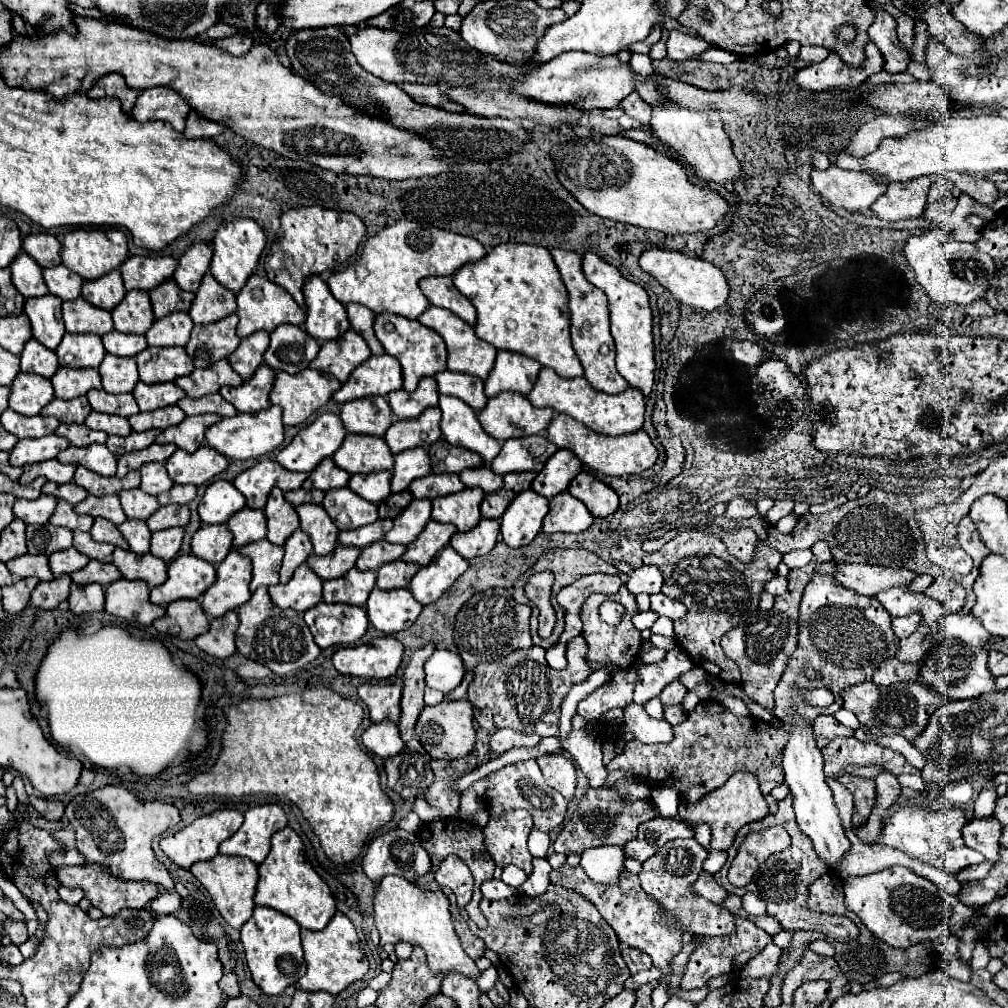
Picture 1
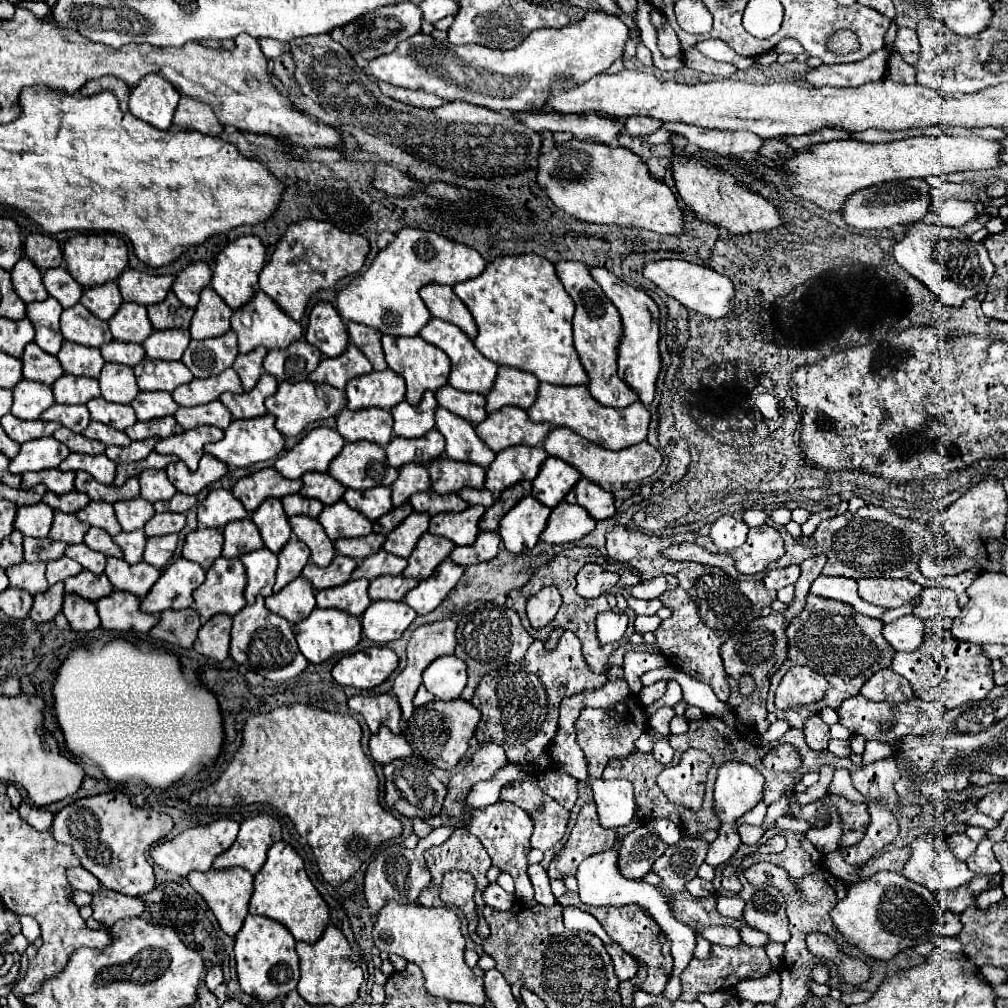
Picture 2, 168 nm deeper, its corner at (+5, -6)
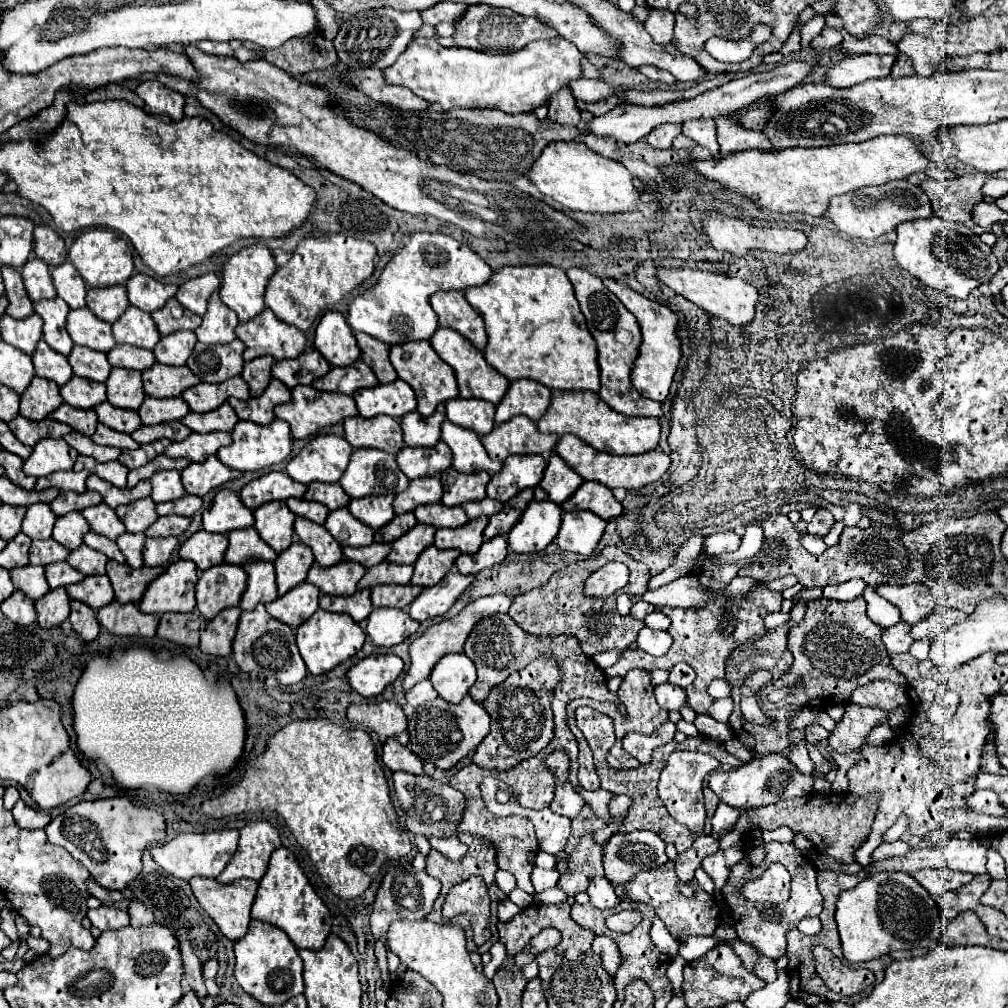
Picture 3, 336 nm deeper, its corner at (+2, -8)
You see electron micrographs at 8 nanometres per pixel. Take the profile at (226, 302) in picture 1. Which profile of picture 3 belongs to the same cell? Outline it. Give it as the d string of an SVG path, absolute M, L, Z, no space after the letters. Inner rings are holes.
M217 291L209 297L207 313L203 315L201 325L195 329L195 335L201 343L213 345L213 343L231 343L235 339L235 327L239 319L225 303L221 303Z

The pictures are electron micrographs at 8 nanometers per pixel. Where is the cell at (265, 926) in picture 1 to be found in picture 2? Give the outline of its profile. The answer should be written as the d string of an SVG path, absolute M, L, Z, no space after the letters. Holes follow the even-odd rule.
M248 915L234 945L240 989L262 1003L270 1003L294 991L300 981L300 965L294 945L296 939L282 923L262 915Z

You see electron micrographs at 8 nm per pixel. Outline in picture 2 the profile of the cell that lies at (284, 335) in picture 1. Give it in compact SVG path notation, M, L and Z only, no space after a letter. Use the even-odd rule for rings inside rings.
M296 341L286 349L272 349L264 359L266 373L274 375L278 381L300 383L322 361L322 353L306 341Z

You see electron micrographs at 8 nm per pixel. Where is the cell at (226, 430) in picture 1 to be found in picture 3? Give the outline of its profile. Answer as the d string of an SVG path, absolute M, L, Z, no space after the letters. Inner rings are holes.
M275 419L269 425L239 421L231 435L233 435L233 443L229 447L221 447L217 451L217 457L221 463L237 471L259 471L275 463L281 463L291 453L291 433L289 433L289 425L283 419Z

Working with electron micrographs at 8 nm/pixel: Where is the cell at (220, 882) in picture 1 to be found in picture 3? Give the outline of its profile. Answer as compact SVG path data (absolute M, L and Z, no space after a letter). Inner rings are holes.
M193 877L189 881L189 885L193 889L193 895L201 903L201 907L211 915L211 919L219 925L221 933L227 939L237 941L247 933L249 921L251 921L251 905L253 905L255 891L257 891L257 881L253 881L253 879L237 879L237 881L229 883L229 885L221 885L217 879Z

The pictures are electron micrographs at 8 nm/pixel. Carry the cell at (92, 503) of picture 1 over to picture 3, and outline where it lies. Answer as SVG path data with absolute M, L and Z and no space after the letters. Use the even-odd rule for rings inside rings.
M105 503L89 507L89 509L83 509L81 515L89 521L91 529L95 533L99 533L99 535L105 535L109 539L117 539L121 533L125 533L125 525L115 515L115 511Z

